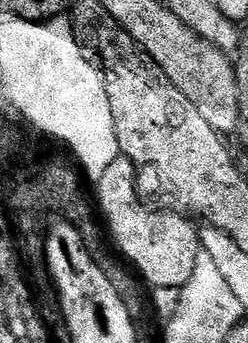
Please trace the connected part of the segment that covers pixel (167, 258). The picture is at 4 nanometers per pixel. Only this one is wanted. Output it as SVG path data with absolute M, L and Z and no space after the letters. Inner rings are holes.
M123 156L116 158L94 183L100 210L108 221L108 230L117 248L136 265L137 272L149 282L149 287L180 289L193 275L201 249L197 227L192 227L187 217L145 205L136 193L137 181L136 165Z

